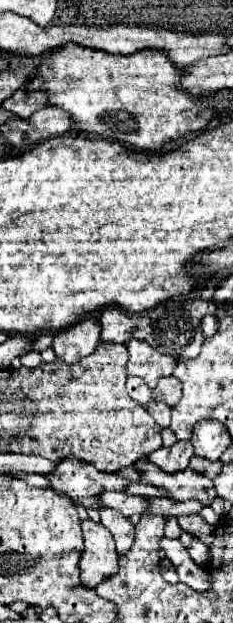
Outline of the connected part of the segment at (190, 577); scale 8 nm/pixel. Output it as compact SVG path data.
M162 538L162 550L168 554L170 562L174 564L178 576L180 576L180 582L188 584L192 590L198 590L198 592L204 592L204 590L210 590L212 588L212 578L210 578L210 572L204 570L202 566L198 566L186 546L180 542L180 540L170 540L170 538Z

